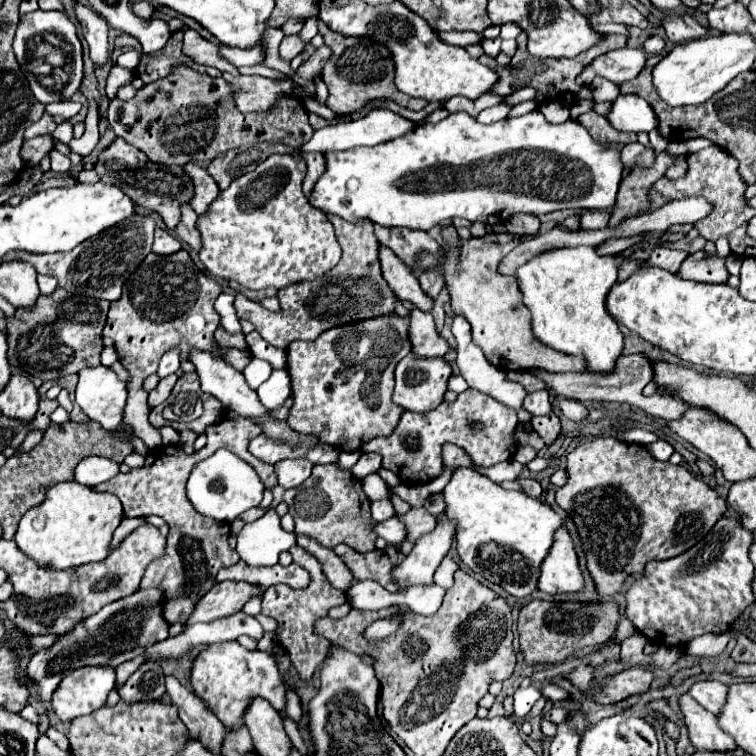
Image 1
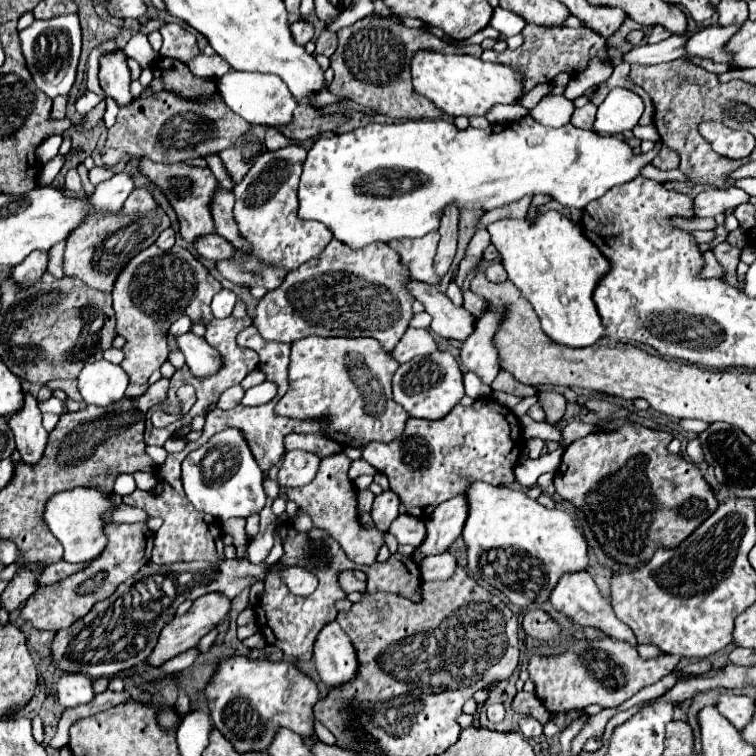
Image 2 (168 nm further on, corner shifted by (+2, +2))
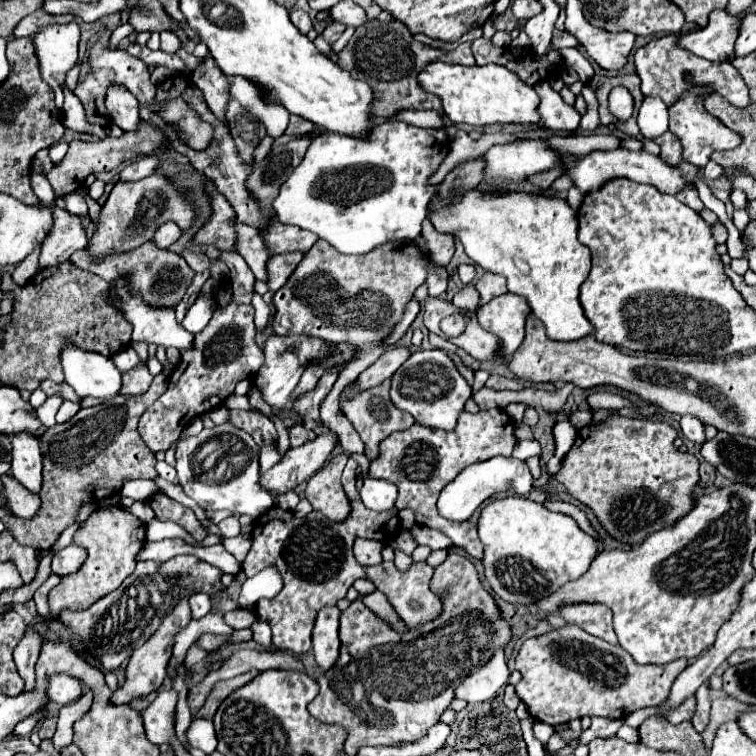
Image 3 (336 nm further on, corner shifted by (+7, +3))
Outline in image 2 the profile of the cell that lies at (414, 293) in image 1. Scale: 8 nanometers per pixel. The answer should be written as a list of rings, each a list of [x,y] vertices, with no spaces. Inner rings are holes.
[[[410,282],[410,292],[420,300],[426,312],[432,316],[432,330],[442,338],[464,342],[474,332],[476,318],[462,306],[454,306],[452,300],[442,294],[436,286],[424,282]]]

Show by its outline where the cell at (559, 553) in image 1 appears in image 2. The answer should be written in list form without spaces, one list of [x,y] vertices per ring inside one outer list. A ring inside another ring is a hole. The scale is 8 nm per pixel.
[[[584,572],[584,574],[564,574],[564,578],[560,578],[556,590],[550,596],[550,604],[558,612],[562,612],[564,616],[568,616],[578,626],[596,628],[602,634],[606,634],[608,638],[612,638],[612,640],[622,640],[622,642],[628,642],[628,644],[636,646],[636,638],[634,638],[632,630],[628,630],[628,626],[624,626],[622,622],[616,620],[610,602],[598,592],[598,586],[594,584],[594,580],[590,578],[588,572]]]

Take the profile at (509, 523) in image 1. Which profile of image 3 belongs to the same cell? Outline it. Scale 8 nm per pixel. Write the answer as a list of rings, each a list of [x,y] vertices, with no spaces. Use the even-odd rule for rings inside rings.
[[[517,495],[493,499],[483,505],[477,521],[483,543],[483,569],[491,589],[507,603],[533,605],[559,591],[567,581],[579,579],[597,555],[595,539],[573,517],[551,513],[543,505]]]

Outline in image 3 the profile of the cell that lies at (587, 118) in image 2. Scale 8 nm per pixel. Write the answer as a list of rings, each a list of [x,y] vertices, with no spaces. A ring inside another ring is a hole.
[[[585,85],[585,103],[587,103],[586,112],[581,117],[579,127],[583,131],[593,131],[599,125],[598,101],[587,85]]]

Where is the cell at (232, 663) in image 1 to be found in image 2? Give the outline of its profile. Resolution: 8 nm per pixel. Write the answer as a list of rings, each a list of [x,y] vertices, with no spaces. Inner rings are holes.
[[[244,656],[226,658],[220,662],[218,672],[212,678],[212,682],[206,686],[204,694],[210,704],[210,716],[214,720],[214,726],[220,730],[220,734],[224,734],[224,738],[228,738],[228,742],[234,746],[234,750],[238,754],[268,752],[268,748],[276,736],[276,730],[280,730],[280,728],[290,728],[292,732],[296,732],[308,740],[316,738],[312,708],[320,698],[318,684],[308,674],[300,672],[294,662],[284,662],[284,660],[258,662],[258,660],[248,660]]]

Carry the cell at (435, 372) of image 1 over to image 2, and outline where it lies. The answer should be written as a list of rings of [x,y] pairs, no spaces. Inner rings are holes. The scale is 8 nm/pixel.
[[[432,352],[428,356],[412,358],[410,362],[402,364],[394,374],[394,400],[412,416],[424,420],[440,420],[450,414],[450,410],[462,400],[464,396],[464,382],[462,370],[458,360],[450,352]]]

